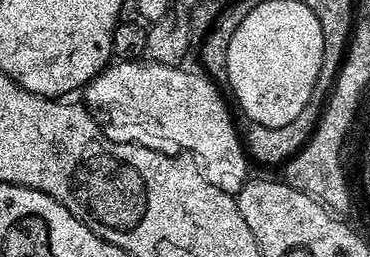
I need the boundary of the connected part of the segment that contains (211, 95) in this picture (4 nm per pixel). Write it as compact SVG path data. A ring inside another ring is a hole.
M115 61L82 88L81 95L84 95L82 98L88 108L100 107L108 111L108 116L127 120L142 128L155 127L159 139L179 143L181 153L194 156L207 180L217 185L217 189L238 193L249 181L249 156L244 140L240 132L239 135L235 132L227 103L219 96L220 88L206 74L194 75L183 70L182 66L148 61Z

